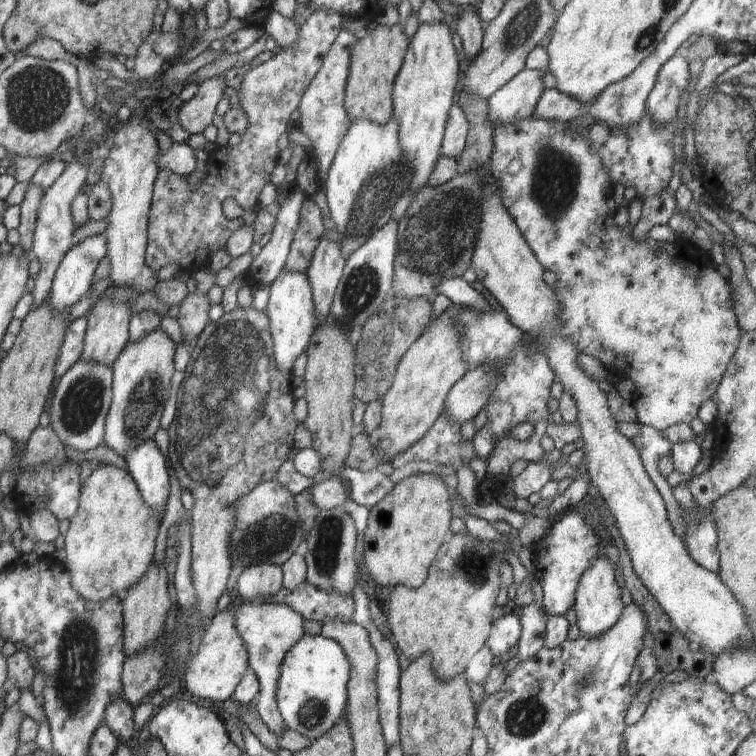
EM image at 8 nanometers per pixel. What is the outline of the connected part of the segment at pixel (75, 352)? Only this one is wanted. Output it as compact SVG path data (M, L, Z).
M85 316L74 319L66 334L64 335L64 342L60 349L60 354L56 359L56 366L54 367L55 374L62 376L80 360L82 350L84 350L84 337L86 336L87 318Z

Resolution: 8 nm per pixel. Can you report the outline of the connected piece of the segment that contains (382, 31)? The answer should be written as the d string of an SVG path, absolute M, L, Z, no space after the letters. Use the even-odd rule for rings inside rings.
M378 24L376 28L366 29L364 34L354 42L350 52L349 74L344 97L344 110L353 122L360 118L368 118L382 126L390 120L393 114L393 86L402 68L408 45L409 39L400 24L394 26Z

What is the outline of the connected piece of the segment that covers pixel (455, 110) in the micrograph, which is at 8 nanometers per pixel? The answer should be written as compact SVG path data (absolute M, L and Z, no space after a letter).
M455 102L448 112L440 146L441 154L458 160L466 146L467 132L467 118L459 104Z

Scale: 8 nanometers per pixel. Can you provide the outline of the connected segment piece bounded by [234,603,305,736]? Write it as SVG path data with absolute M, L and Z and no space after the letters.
M250 603L237 607L236 630L246 645L249 668L258 677L260 690L254 700L254 707L258 710L258 716L266 722L266 726L278 736L284 730L284 721L276 702L276 690L278 690L278 676L280 666L288 650L304 636L304 618L296 610L282 603Z

